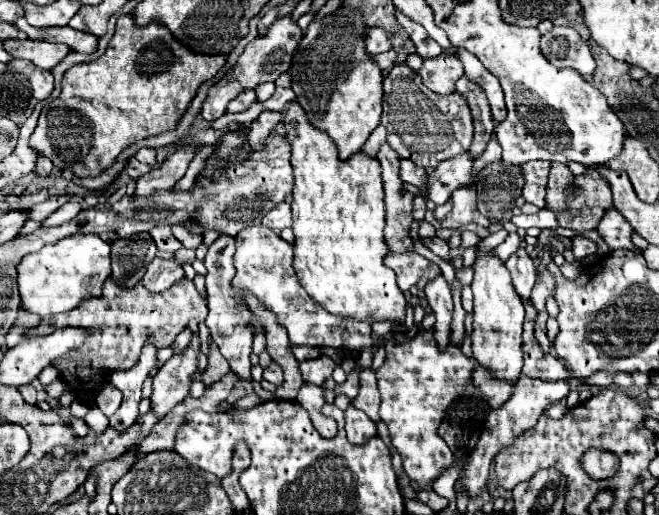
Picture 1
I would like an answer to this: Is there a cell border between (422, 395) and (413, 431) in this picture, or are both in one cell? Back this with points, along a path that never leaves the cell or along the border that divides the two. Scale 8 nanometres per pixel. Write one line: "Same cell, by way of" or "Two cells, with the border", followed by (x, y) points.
Same cell, by way of (411, 412)

